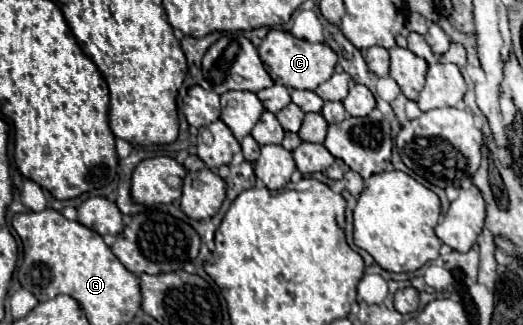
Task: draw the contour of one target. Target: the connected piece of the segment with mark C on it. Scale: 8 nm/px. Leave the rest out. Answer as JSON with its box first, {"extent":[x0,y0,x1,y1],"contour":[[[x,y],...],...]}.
{"extent":[259,30,337,90],"contour":[[[269,30],[259,46],[259,56],[269,72],[269,76],[287,88],[297,90],[315,90],[319,84],[331,78],[337,66],[337,54],[327,44],[313,44],[307,40],[299,40],[285,30]]]}

